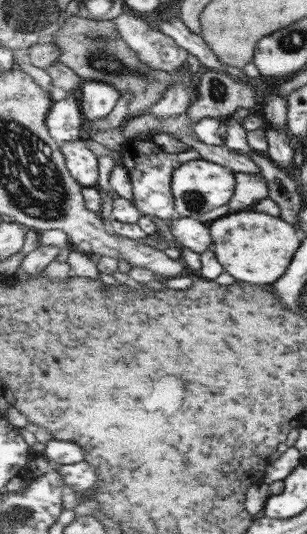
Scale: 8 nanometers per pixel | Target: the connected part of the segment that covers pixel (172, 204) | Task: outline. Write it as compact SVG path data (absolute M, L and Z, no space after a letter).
M128 139L122 145L122 163L130 173L133 182L133 202L143 214L164 220L178 219L177 205L173 195L173 174L182 164L201 159L199 152L192 147L177 154L164 152L156 142L144 139Z

